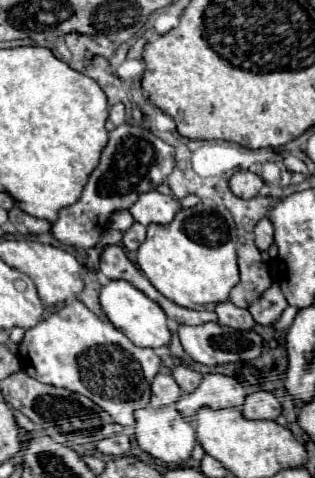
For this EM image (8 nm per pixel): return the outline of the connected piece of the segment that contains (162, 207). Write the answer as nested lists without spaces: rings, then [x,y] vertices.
[[[156,190],[140,194],[136,204],[130,206],[130,214],[134,216],[134,220],[144,226],[148,226],[152,222],[168,224],[174,218],[176,210],[180,210],[178,200],[172,196],[164,196]]]

